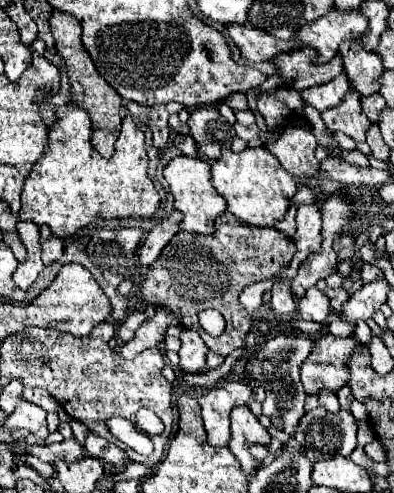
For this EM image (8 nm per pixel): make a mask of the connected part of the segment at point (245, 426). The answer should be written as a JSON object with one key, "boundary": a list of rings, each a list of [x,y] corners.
{"boundary":[[[244,405],[244,407],[234,407],[232,409],[232,439],[230,439],[230,449],[236,455],[236,459],[240,461],[240,467],[246,475],[252,475],[256,471],[256,467],[260,467],[262,463],[252,459],[248,445],[250,443],[262,443],[268,445],[270,443],[270,435],[266,431],[266,427],[258,421],[258,417]]]}

